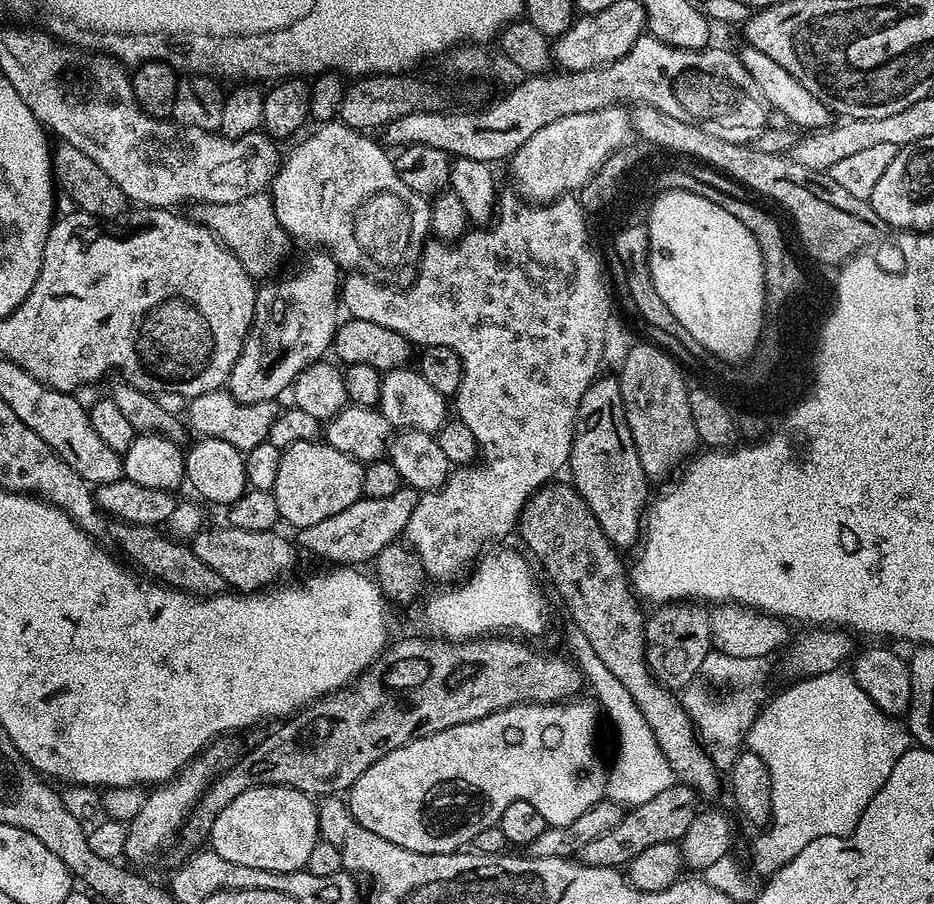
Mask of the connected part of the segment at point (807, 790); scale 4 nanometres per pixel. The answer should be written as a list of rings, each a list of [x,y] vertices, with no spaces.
[[[847,671],[805,676],[792,683],[796,684],[782,689],[777,696],[775,693],[765,703],[746,737],[747,751],[766,762],[772,783],[772,815],[761,831],[765,832],[752,844],[752,868],[763,878],[771,878],[814,838],[849,836],[858,826],[862,810],[870,806],[870,798],[882,790],[890,770],[910,747],[907,727],[897,717],[878,710]]]

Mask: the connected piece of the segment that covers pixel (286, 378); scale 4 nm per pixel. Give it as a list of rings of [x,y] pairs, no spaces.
[[[312,250],[305,258],[304,265],[293,276],[283,276],[261,283],[257,287],[252,326],[238,354],[238,362],[234,362],[234,370],[230,370],[228,375],[227,391],[243,404],[276,400],[283,392],[285,395],[298,378],[298,374],[302,374],[306,366],[317,363],[323,357],[320,355],[331,349],[332,340],[336,337],[336,315],[341,315],[342,312],[342,301],[338,295],[338,281],[341,279],[342,269],[334,257],[327,250]]]

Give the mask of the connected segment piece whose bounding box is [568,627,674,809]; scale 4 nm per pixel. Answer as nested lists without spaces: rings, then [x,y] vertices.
[[[573,627],[569,632],[571,659],[578,665],[581,676],[586,678],[587,687],[596,691],[595,699],[616,731],[616,757],[612,760],[612,769],[609,772],[607,769],[606,772],[605,797],[625,809],[636,808],[642,802],[650,802],[650,798],[662,794],[662,790],[674,783],[670,762],[666,762],[662,750],[658,750],[652,727],[646,722],[646,718],[642,718],[642,710],[638,710],[634,698],[630,698],[630,690],[626,690],[626,686],[622,686],[622,682],[618,682],[614,673],[602,663],[602,658],[594,654],[594,646],[586,642],[586,634],[582,634],[582,630]]]

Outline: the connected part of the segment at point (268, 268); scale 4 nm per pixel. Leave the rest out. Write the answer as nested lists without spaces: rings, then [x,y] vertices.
[[[255,192],[250,198],[242,198],[240,202],[202,204],[195,211],[195,219],[208,227],[236,255],[249,276],[272,278],[281,271],[280,263],[288,256],[290,237],[278,222],[271,195]]]

